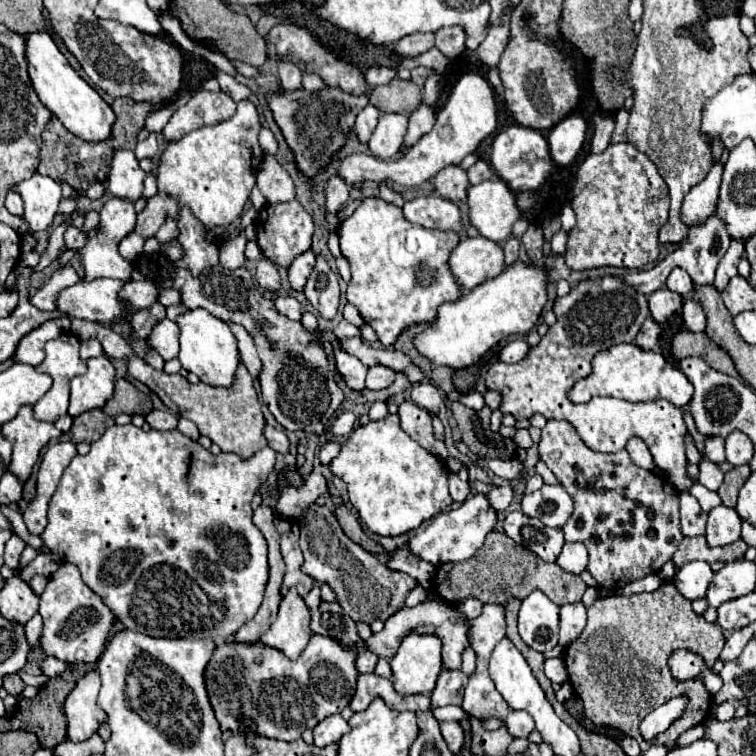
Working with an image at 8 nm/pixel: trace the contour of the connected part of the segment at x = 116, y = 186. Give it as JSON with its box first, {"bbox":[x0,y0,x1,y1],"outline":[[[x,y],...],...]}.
{"bbox":[107,150,145,202],"outline":[[[117,150],[107,182],[107,190],[129,202],[135,202],[143,194],[145,172],[139,168],[139,160],[131,150]]]}

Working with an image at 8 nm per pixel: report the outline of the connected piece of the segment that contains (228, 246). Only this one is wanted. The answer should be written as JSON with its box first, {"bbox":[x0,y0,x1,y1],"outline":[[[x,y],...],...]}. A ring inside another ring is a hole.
{"bbox":[219,232,247,270],"outline":[[[243,232],[239,236],[223,242],[219,246],[219,262],[221,262],[221,266],[229,268],[229,270],[239,268],[243,264],[243,260],[245,260],[245,254],[243,254],[245,244],[247,244],[247,238],[245,238]]]}

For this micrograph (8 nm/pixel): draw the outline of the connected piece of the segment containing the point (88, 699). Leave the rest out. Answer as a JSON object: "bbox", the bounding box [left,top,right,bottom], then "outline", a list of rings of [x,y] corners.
{"bbox":[65,672,105,742],"outline":[[[87,672],[75,686],[75,690],[65,700],[65,716],[67,716],[67,738],[71,742],[87,740],[97,732],[99,724],[105,720],[103,710],[97,706],[99,694],[99,674]]]}

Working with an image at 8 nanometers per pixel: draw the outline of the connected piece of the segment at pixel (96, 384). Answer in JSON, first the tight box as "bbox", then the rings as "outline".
{"bbox":[69,356,115,416],"outline":[[[107,356],[87,360],[87,372],[71,380],[69,416],[79,416],[87,410],[101,408],[113,396],[115,368]]]}

